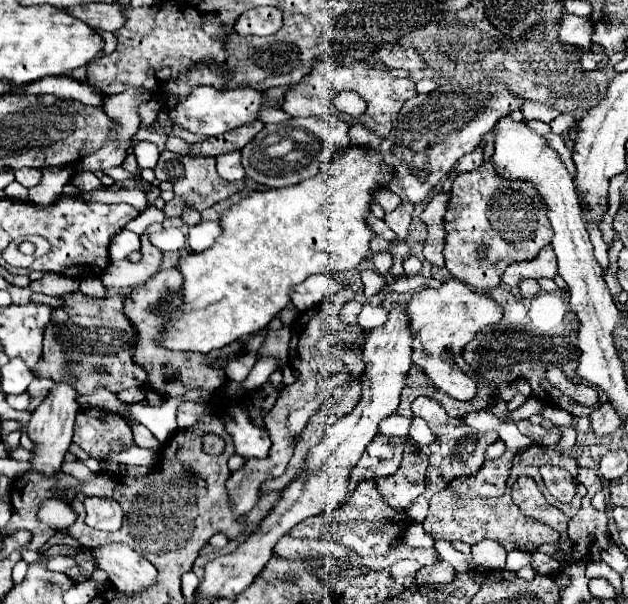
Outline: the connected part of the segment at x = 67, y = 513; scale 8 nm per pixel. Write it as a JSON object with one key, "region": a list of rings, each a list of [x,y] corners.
{"region":[[[49,497],[41,503],[39,511],[37,511],[39,521],[43,521],[47,527],[55,529],[55,533],[67,533],[67,529],[75,523],[77,519],[77,511],[59,497]]]}

